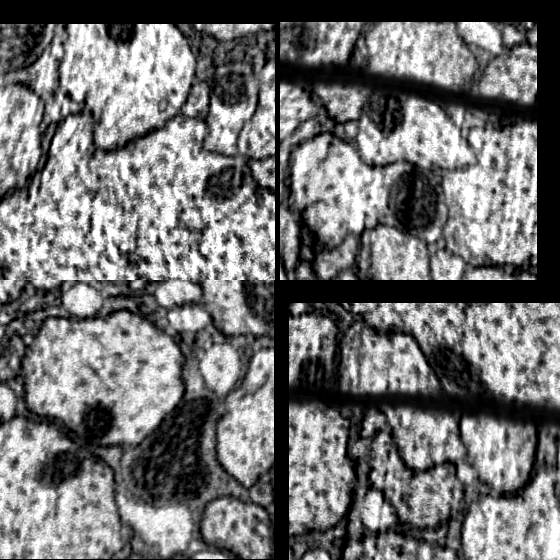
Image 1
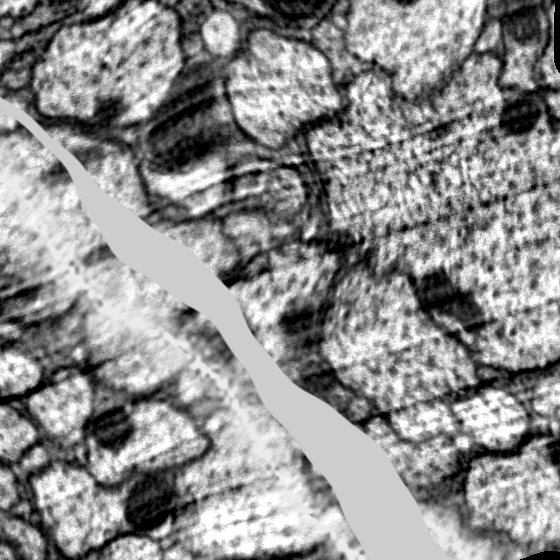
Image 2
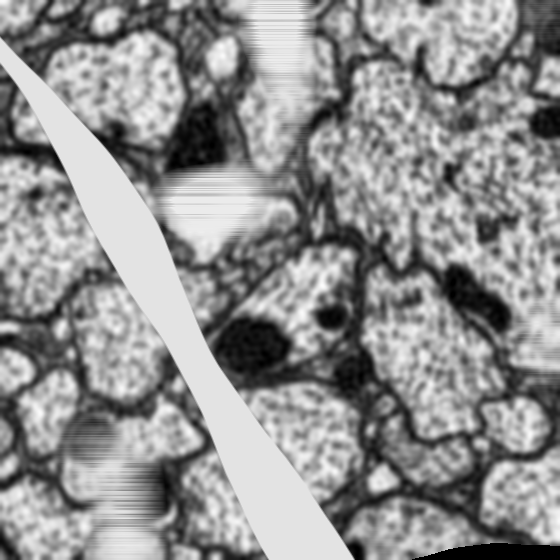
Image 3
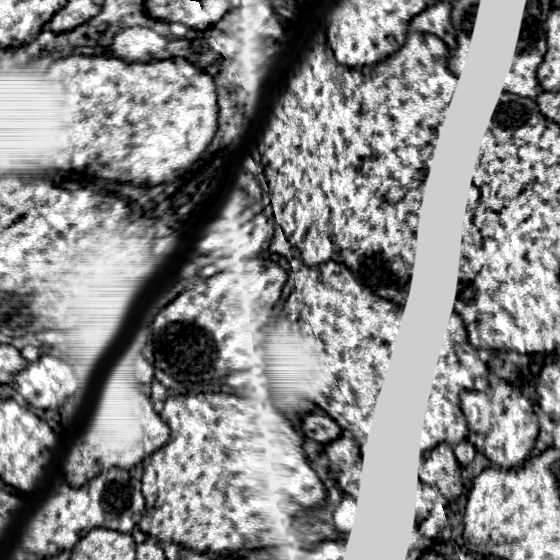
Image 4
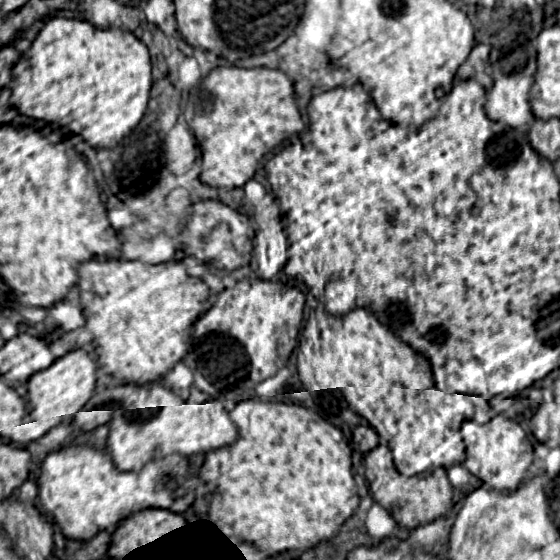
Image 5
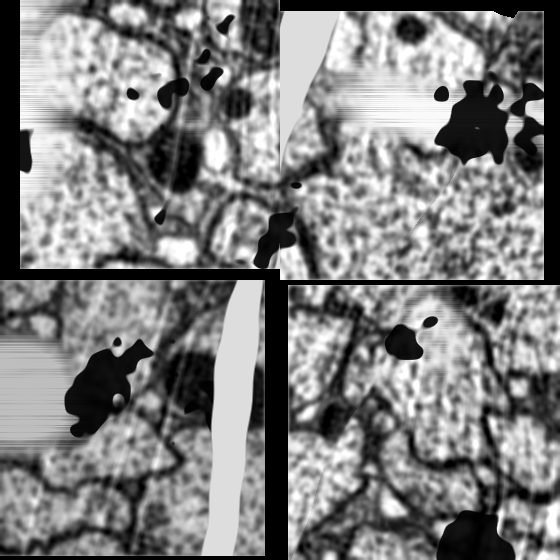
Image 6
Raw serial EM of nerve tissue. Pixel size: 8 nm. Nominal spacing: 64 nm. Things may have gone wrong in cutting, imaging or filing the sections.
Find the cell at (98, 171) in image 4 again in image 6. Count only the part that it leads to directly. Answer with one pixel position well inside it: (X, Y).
(123, 84)

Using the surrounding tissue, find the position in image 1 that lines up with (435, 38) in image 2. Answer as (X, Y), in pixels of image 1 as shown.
(145, 91)

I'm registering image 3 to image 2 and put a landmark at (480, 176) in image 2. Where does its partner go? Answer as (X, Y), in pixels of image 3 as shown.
(505, 174)

